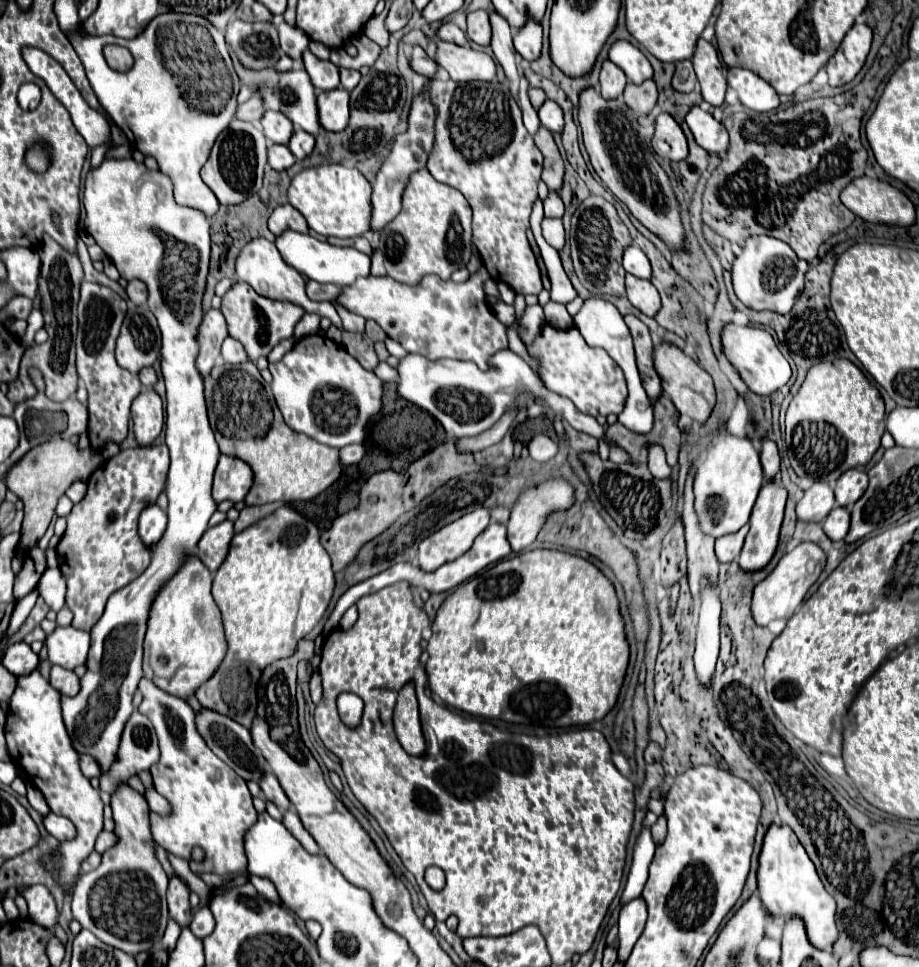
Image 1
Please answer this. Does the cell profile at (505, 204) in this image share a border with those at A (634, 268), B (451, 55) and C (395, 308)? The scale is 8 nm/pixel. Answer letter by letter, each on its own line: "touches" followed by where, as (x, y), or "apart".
A: apart
B: touches (471, 79)
C: touches (486, 270)

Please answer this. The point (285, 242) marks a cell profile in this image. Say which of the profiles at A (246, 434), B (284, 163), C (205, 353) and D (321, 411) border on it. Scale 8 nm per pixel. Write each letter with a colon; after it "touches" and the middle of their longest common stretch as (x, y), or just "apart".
A: apart
B: apart
C: apart
D: apart

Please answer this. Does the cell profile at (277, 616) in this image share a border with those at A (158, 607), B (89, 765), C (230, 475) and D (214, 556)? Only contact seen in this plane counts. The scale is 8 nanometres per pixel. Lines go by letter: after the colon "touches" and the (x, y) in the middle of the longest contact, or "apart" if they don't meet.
A: touches (224, 634)
B: apart
C: apart
D: touches (226, 553)

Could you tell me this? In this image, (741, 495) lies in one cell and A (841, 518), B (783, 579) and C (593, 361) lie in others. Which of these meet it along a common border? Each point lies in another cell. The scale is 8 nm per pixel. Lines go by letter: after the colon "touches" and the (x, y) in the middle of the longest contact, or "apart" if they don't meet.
A: apart
B: apart
C: apart

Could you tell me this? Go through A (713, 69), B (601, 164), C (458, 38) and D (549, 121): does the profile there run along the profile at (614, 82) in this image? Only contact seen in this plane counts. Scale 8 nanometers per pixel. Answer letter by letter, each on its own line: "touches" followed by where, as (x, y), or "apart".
A: apart
B: touches (604, 97)
C: apart
D: apart

